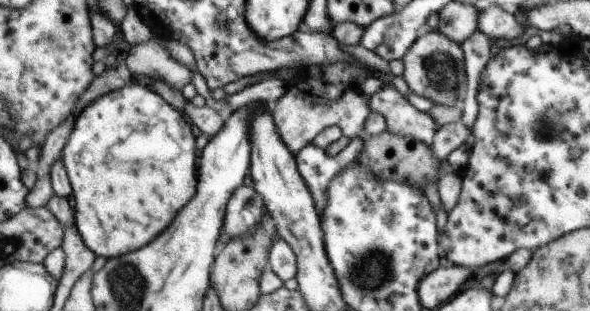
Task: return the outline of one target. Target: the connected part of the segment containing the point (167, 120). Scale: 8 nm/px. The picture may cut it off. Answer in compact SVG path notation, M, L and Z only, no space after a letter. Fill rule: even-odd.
M136 81L95 99L79 113L61 158L71 184L77 231L96 256L109 259L145 247L195 197L199 158L195 133L180 110Z

